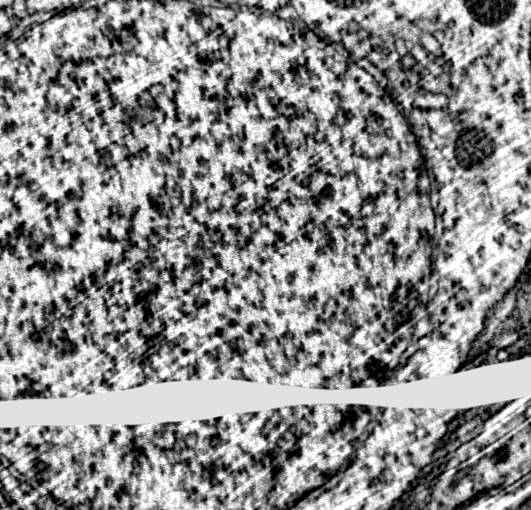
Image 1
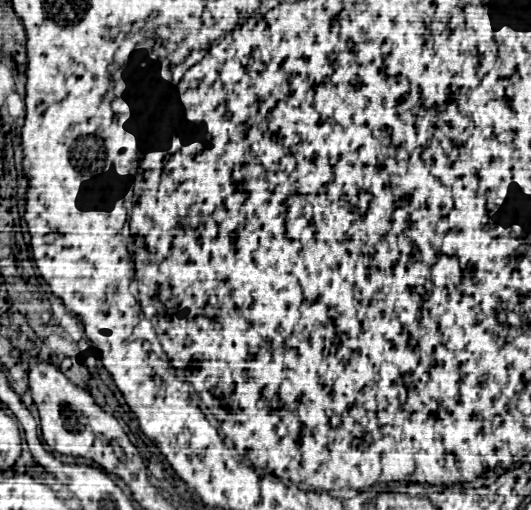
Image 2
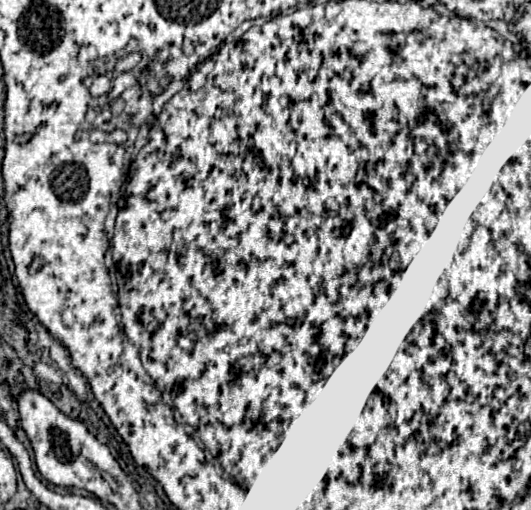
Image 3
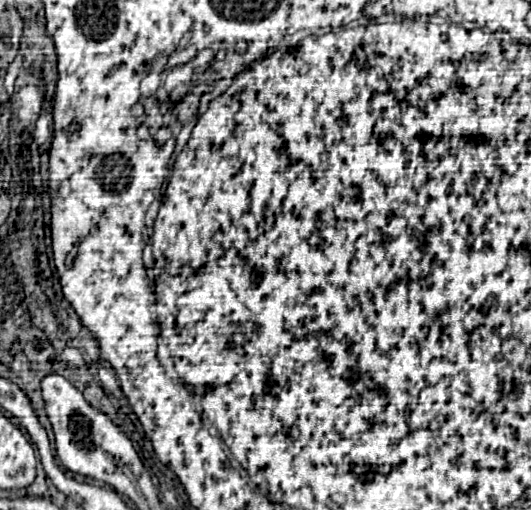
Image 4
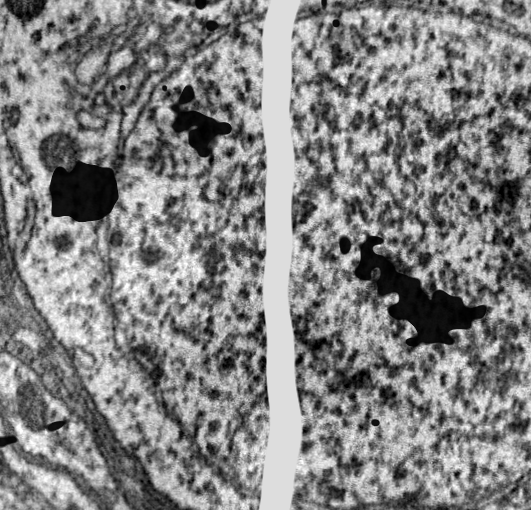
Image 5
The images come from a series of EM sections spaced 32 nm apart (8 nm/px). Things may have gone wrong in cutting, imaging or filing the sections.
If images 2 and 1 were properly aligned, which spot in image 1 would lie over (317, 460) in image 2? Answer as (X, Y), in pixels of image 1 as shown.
(258, 489)

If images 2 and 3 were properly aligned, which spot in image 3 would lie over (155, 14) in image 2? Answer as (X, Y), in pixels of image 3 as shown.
(134, 43)

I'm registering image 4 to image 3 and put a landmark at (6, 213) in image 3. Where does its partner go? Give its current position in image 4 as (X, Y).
(49, 201)

